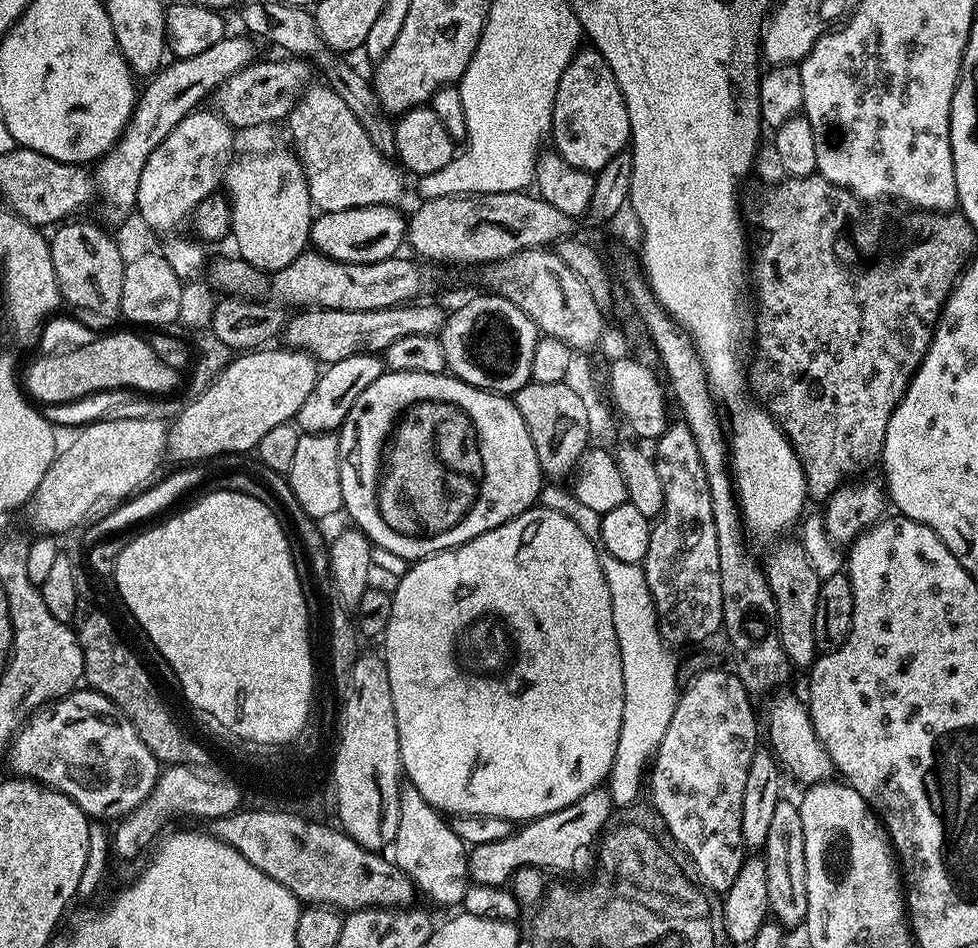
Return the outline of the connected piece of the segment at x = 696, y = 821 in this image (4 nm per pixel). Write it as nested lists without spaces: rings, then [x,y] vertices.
[[[717,666],[698,674],[687,685],[688,689],[679,693],[674,718],[670,718],[670,726],[666,726],[666,738],[662,738],[650,765],[655,815],[663,818],[668,835],[679,845],[690,864],[692,859],[691,867],[703,887],[716,894],[726,893],[730,886],[734,886],[734,878],[738,878],[738,870],[742,870],[746,859],[742,838],[742,797],[746,790],[746,774],[750,771],[750,758],[754,758],[758,751],[753,697],[735,671],[723,672],[722,668]]]

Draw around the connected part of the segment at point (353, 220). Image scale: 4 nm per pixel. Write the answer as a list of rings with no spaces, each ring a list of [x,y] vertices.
[[[390,204],[358,206],[350,210],[320,212],[313,219],[310,244],[315,251],[343,264],[382,262],[397,255],[406,240],[406,216]]]

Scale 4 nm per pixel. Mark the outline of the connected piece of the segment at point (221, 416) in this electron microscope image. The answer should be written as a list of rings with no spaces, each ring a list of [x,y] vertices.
[[[261,346],[255,350],[245,351],[243,354],[237,355],[233,358],[225,368],[222,368],[219,376],[212,381],[212,384],[205,389],[204,392],[199,393],[194,400],[189,404],[185,403],[181,410],[174,417],[174,421],[167,425],[166,431],[168,433],[168,444],[166,447],[167,459],[177,460],[175,463],[180,466],[192,466],[197,462],[204,462],[200,460],[212,460],[215,456],[228,456],[231,452],[248,452],[256,450],[259,443],[262,442],[263,436],[267,431],[273,430],[276,426],[295,421],[298,410],[302,406],[302,402],[306,402],[306,398],[310,398],[310,390],[314,390],[316,385],[316,377],[318,375],[318,361],[311,356],[309,352],[302,352],[299,350],[289,350],[287,347],[279,346],[280,348],[272,348],[276,346]]]

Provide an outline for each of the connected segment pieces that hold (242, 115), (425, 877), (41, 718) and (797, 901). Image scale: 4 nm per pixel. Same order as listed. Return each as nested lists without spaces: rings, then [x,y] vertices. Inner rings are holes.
[[[280,58],[284,60],[263,60],[257,59],[251,64],[247,64],[242,70],[238,70],[238,74],[234,74],[230,78],[226,78],[224,82],[219,84],[210,96],[211,107],[220,117],[232,125],[233,129],[240,128],[256,128],[259,124],[272,124],[275,120],[280,122],[287,121],[288,115],[292,112],[292,107],[296,101],[304,95],[305,88],[309,87],[310,81],[313,79],[312,72],[314,68],[307,59],[304,58]]]
[[[401,783],[398,794],[398,834],[390,845],[390,859],[412,880],[412,887],[436,904],[463,905],[470,883],[469,849],[454,834],[451,823],[418,794],[418,786]]]
[[[77,690],[69,692],[61,700],[53,700],[51,704],[39,709],[22,725],[12,738],[6,753],[8,768],[13,777],[35,780],[45,788],[53,788],[56,792],[66,794],[89,818],[116,822],[134,811],[154,790],[162,765],[150,754],[146,742],[138,738],[134,726],[101,692]]]
[[[782,798],[774,806],[770,821],[770,831],[762,849],[762,859],[766,866],[766,898],[769,913],[784,930],[800,928],[804,923],[806,906],[806,834],[802,834],[802,814],[799,803]]]

